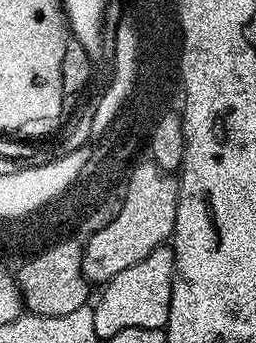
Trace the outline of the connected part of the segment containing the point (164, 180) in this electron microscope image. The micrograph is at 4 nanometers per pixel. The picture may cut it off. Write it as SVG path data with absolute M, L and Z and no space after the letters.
M143 167L133 177L133 185L129 185L127 195L123 199L125 209L118 209L117 214L109 229L105 229L94 238L93 245L88 245L85 273L87 279L94 286L104 286L105 282L115 279L119 271L127 271L127 267L132 267L134 263L139 263L139 259L147 259L151 251L155 251L160 245L166 244L172 238L175 227L175 211L177 210L177 200L179 199L178 178L172 172L157 167Z

